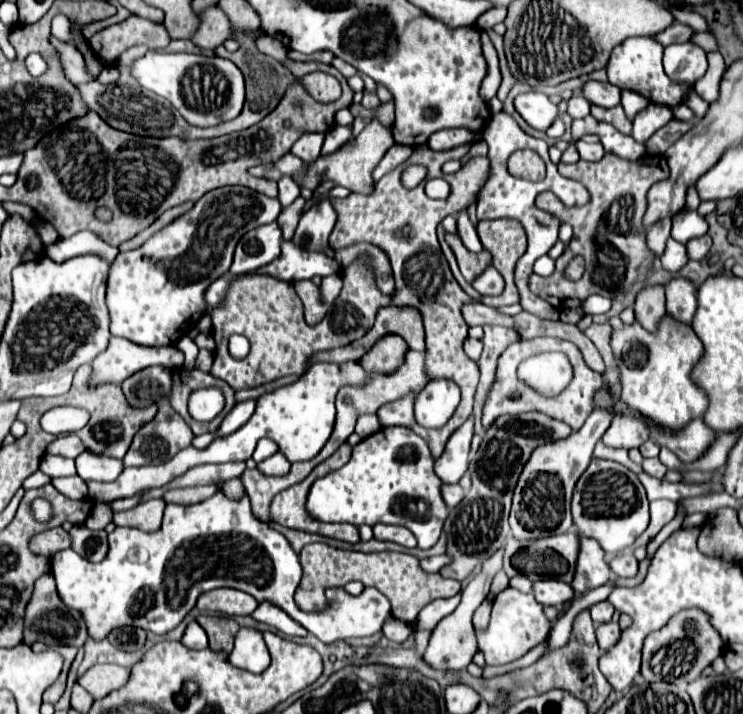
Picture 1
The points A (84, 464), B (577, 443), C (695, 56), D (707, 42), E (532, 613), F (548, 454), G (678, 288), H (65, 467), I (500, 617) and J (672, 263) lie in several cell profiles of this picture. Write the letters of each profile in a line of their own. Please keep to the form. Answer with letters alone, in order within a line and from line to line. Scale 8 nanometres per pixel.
A
B F
C
D
E I
G
H
J

